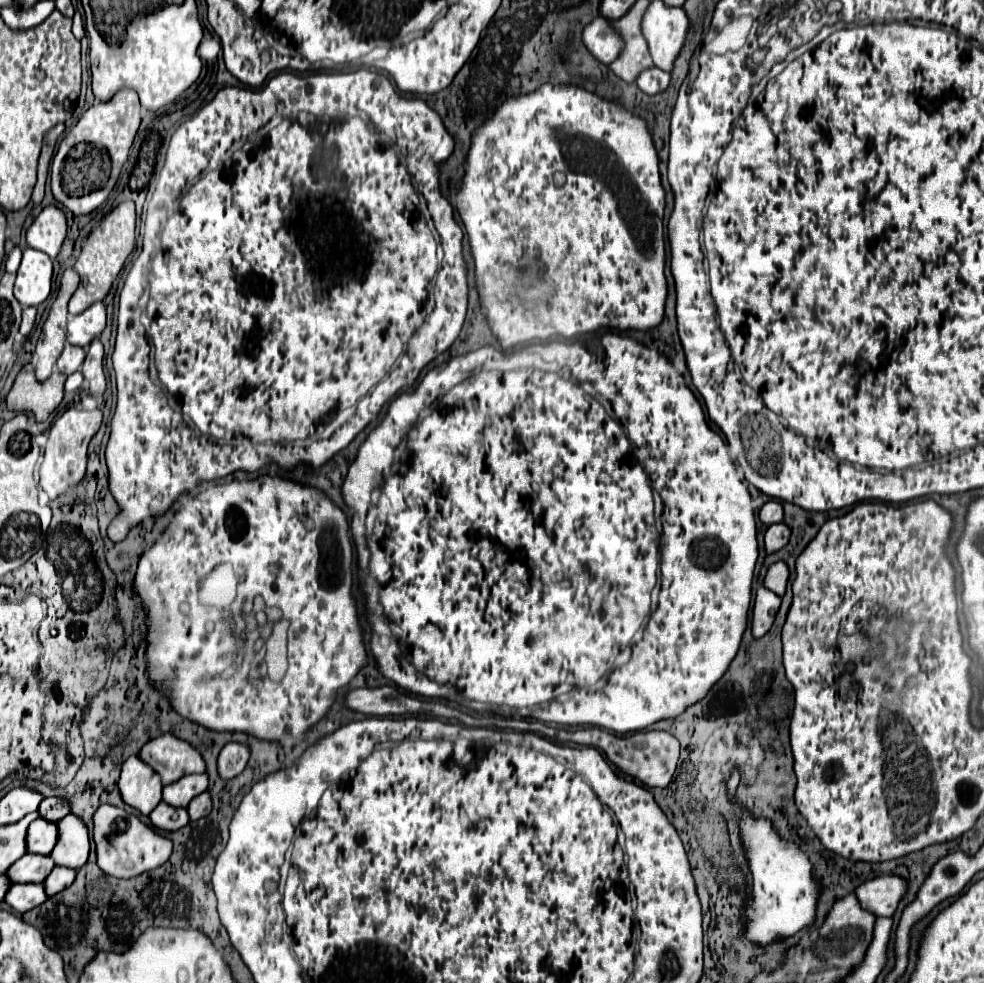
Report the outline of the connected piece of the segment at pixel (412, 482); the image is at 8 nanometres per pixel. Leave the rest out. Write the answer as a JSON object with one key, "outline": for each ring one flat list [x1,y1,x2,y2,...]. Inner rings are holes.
{"outline":[[604,332,604,334,602,334,602,336,600,336,600,344,602,344,602,348,604,348,604,358,603,358,603,360,602,360,602,361,601,361,601,360,598,360,598,359,597,359,597,358,596,358,596,357,595,357,595,356,593,356,593,355,592,355,592,354,591,354,591,352,590,352,590,351,589,351,589,350,588,350,588,349,589,349,589,348,588,348,588,346,587,346,587,345,586,345,586,344,583,344,583,343,579,343,579,342,575,342,575,343,566,343,566,344,564,344,564,345,563,345,563,344,559,344,559,340,553,340,553,341,551,341,551,342,549,342,549,343,547,343,547,344,543,344,543,343,540,343,540,342,539,342,539,343,538,343,538,342,537,342,537,343,536,343,536,344,532,344,532,345,529,345,529,346,526,346,526,344,523,344,523,345,519,345,519,346,516,346,516,347,514,347,514,349,512,349,512,350,507,350,507,352,504,352,504,350,503,350,503,349,502,349,502,347,501,347,501,345,500,345,500,343,499,343,499,346,500,346,500,348,495,348,495,347,493,347,493,346,483,346,483,347,481,347,481,348,479,348,479,349,477,349,477,350,474,350,474,351,471,351,471,352,468,352,468,353,467,353,467,354,465,354,465,355,463,355,463,356,458,356,458,357,454,357,454,358,452,358,452,359,451,359,451,360,450,360,450,361,448,361,448,362,447,362,447,363,444,363,444,364,442,364,442,365,440,365,440,366,438,366,438,367,435,367,435,368,434,368,434,369,432,369,432,370,430,370,430,371,429,371,429,372,428,372,428,373,427,373,427,374,426,374,426,375,425,375,425,376,424,376,424,377,423,377,423,378,422,378,422,379,421,379,421,381,420,381,420,382,419,382,419,383,418,383,418,385,417,385,417,386,416,386,416,385,415,385,415,386,414,386,414,387,413,387,413,388,412,388,412,389,411,389,411,390,410,390,410,391,409,391,409,392,403,392,403,393,401,393,401,394,399,394,399,395,398,395,398,396,396,396,396,397,395,397,395,399,394,399,394,400,393,400,393,401,392,401,392,402,391,402,391,403,390,403,390,405,389,405,389,408,388,408,388,412,386,412,386,416,384,416,384,420,382,420,382,422,380,422,380,424,378,424,378,426,376,426,376,428,374,428,374,430,370,430,370,434,368,434,368,436,366,436,366,440,364,440,364,442,362,442,362,444,360,444,360,448,358,448,358,454,356,454,356,458,354,458,354,462,352,462,352,464,350,464,350,468,348,468,348,474,346,474,346,476,344,476,344,482,342,482,342,488,340,488,340,492,342,492,342,498,344,498,344,502,346,502,346,506,348,506,348,508,350,508,350,510,352,510,352,516,351,516,351,518,350,518,350,534,351,534,351,538,352,538,352,541,354,541,354,544,356,544,356,552,357,552,357,562,358,562,358,568,359,568,359,573,358,573,358,574,359,574,359,578,360,578,360,581,361,581,361,584,362,584,362,592,363,592,363,588,364,588,364,592,366,592,366,605,367,605,367,608,369,608,369,609,368,609,368,611,369,611,369,614,370,614,370,617,368,617,368,622,369,622,369,624,372,624,372,625,370,625,370,627,371,627,371,630,372,630,372,637,371,637,371,640,370,640,370,652,371,652,371,653,372,653,372,654,373,654,373,656,374,656,374,658,376,658,376,662,378,662,378,668,380,668,380,672,382,672,382,676,384,676,384,678,390,678,390,680,392,680,392,682,396,682,396,684,398,684,398,686,400,686,400,688,404,688,404,690,406,690,406,692,410,692,410,694,416,694,416,696,424,696,424,698,446,698,446,700,450,700,450,701,455,701,455,702,456,702,456,703,457,703,457,704,458,704,458,705,459,705,459,706,460,706,460,707,461,707,461,708,462,708,462,709,464,709,464,710,467,710,467,709,469,709,469,710,470,710,470,711,472,711,472,712,477,712,477,713,480,713,480,714,484,714,484,713,491,713,491,712,492,712,492,713,493,713,493,714,496,714,496,715,499,715,499,714,497,714,497,712,502,712,502,711,498,711,498,708,499,708,499,707,500,707,500,706,508,706,508,708,510,708,510,709,512,709,512,713,513,713,513,715,512,715,512,716,511,716,511,717,515,717,515,715,516,715,516,717,519,717,519,718,523,718,523,719,532,719,532,720,536,720,536,721,542,721,542,720,538,720,538,718,536,718,536,706,540,706,540,704,548,704,548,702,552,702,552,700,554,700,554,698,558,698,558,696,560,696,560,695,563,695,563,694,569,694,569,696,570,696,570,700,566,700,566,702,558,702,558,724,560,724,560,726,592,726,592,728,602,728,602,730,610,730,610,732,614,732,614,734,628,734,628,732,636,732,636,730,644,730,644,728,648,728,648,726,652,726,652,724,654,724,654,722,660,722,660,720,668,720,668,718,676,718,676,716,678,716,678,714,680,714,680,712,684,712,684,710,686,710,686,708,688,708,688,706,692,706,692,704,696,704,696,702,700,702,700,700,702,700,702,698,704,698,704,694,708,694,708,690,712,690,712,686,714,686,714,684,716,684,716,682,718,682,718,680,720,680,720,678,722,678,722,676,724,676,724,672,726,672,726,670,728,670,728,666,730,666,730,662,732,662,732,658,734,658,734,656,736,656,736,652,738,652,738,648,740,648,740,642,742,642,742,636,744,636,744,630,746,630,746,624,748,624,748,608,750,608,750,596,752,596,752,578,754,578,754,566,756,566,756,560,758,560,758,540,756,540,756,520,754,520,754,504,752,504,752,498,750,498,750,492,748,492,748,488,746,488,746,484,744,484,744,482,742,482,742,478,740,478,740,476,738,476,738,470,736,470,736,466,734,466,734,462,732,462,732,458,730,458,730,456,728,456,728,450,726,450,726,444,724,444,724,440,722,440,722,436,720,436,720,434,718,434,718,432,714,432,714,430,712,430,712,428,710,428,710,426,708,426,708,424,706,424,706,418,704,418,704,410,702,410,702,406,700,406,700,402,698,402,698,400,696,400,696,396,694,396,694,394,692,394,692,390,690,390,690,388,688,388,688,386,686,386,686,382,684,382,684,378,682,378,682,376,680,376,680,374,678,374,678,372,676,372,676,368,674,368,674,366,672,366,672,362,670,362,670,360,668,360,668,358,666,358,666,356,664,356,664,354,660,354,660,352,656,352,656,350,652,350,652,348,648,348,648,346,644,346,644,344,642,344,642,342,638,342,638,340,636,340,636,338,630,338,630,336,622,336,622,334,616,334,616,332],[551,363,566,363,566,364,572,364,572,366,571,366,571,367,572,367,572,368,571,368,571,369,572,369,572,373,573,373,573,376,574,376,574,377,575,377,575,378,576,378,576,379,577,379,577,380,578,380,578,381,594,381,594,385,595,385,595,387,596,387,596,388,597,388,597,389,598,389,598,390,601,390,601,391,602,391,602,392,603,392,603,393,604,393,604,396,606,396,606,398,608,398,608,402,610,402,610,406,612,406,612,414,614,414,614,416,610,416,610,414,608,414,608,412,606,412,606,408,604,408,604,406,602,406,602,404,600,404,600,402,598,402,598,400,596,400,596,398,594,398,594,396,590,396,590,394,586,394,586,392,584,392,584,388,582,388,582,386,580,386,580,382,576,382,576,380,566,380,566,378,562,378,562,376,560,376,560,374,546,374,546,372,543,372,543,371,545,371,545,369,546,369,546,368,547,368,547,369,550,369,550,367,551,367],[426,408,430,408,430,410,428,410,428,414,426,414,426,416,424,416,424,418,420,418,420,414,422,414,422,412,424,412,424,410,426,410],[402,434,408,434,408,438,406,438,406,448,404,448,404,450,402,450,402,454,400,454,400,458,398,458,398,460,396,460,396,462,394,462,394,450,396,450,396,446,398,446,398,444,400,444,400,440,402,440],[640,462,644,462,644,468,646,468,646,472,648,472,648,474,650,474,650,478,652,478,652,486,654,486,654,488,656,488,656,492,658,492,658,494,660,494,660,496,662,496,662,500,664,500,664,512,662,512,662,524,664,524,664,534,662,534,662,538,664,538,664,540,660,540,660,539,661,539,661,533,662,533,662,532,658,532,658,530,657,530,657,529,656,529,656,524,655,524,655,523,656,523,656,519,657,519,657,518,656,518,656,516,655,516,655,513,654,513,654,500,653,500,653,497,652,497,652,486,650,486,650,480,648,480,648,474,646,474,646,472,644,472,644,468,642,468,642,464,640,464],[384,470,390,470,390,474,388,474,388,478,386,478,386,480,384,480],[380,484,382,484,382,496,380,496,380,500,378,500,378,504,376,504,376,506,378,506,378,518,376,518,376,522,374,522,374,532,372,532,372,534,368,534,368,536,366,536,366,526,364,526,364,520,366,520,366,510,368,510,368,502,370,502,370,494,372,494,372,490,374,490,374,486,380,486],[658,582,659,582,659,583,660,583,660,585,661,585,661,583,662,583,662,586,660,586,660,597,659,597,659,598,658,598,658,605,657,605,657,606,653,606,653,607,651,607,651,604,652,604,652,601,651,601,651,592,652,592,652,590,653,590,653,588,654,588,654,587,655,587,655,586,656,586,656,585,657,585,657,583,658,583],[657,607,658,607,658,610,660,610,660,614,662,614,662,616,656,616,656,626,654,626,654,628,652,628,652,630,654,630,654,632,656,632,656,630,660,630,660,634,658,634,658,632,656,632,656,634,654,634,654,636,660,636,660,638,644,638,644,640,642,640,642,638,643,638,643,637,644,637,644,631,645,631,645,627,646,627,646,625,647,625,647,623,648,623,648,621,649,621,649,618,650,618,650,616,652,616,652,620,650,620,650,622,654,622,654,616,653,616,653,613,655,613,655,611,657,611,657,610,656,610,656,609,657,609],[462,704,478,704,478,708,476,708,476,710,474,710,474,708,468,708,468,706,462,706]]}

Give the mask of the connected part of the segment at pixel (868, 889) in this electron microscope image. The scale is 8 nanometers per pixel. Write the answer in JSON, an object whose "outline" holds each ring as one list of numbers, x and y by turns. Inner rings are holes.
{"outline":[[878,876,856,888,860,904,876,916,892,916,908,892,908,880,900,876]]}

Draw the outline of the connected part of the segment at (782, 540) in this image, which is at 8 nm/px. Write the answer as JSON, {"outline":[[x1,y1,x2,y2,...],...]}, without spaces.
{"outline":[[780,522,780,524,772,524,766,534,764,534,764,542,766,542,766,552,772,554,772,552,778,552,780,548,784,548,790,540,790,528]]}

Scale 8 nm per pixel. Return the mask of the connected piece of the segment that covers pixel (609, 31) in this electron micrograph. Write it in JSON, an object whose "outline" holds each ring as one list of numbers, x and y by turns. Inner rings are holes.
{"outline":[[602,16,584,28,582,40,584,40,586,48,602,64,612,64,624,50,624,40,622,40,620,32,616,32,612,22]]}

